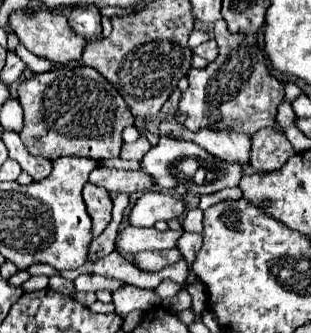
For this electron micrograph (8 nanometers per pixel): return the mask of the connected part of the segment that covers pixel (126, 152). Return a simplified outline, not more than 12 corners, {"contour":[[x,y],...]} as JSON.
{"contour":[[142,136],[134,144],[122,146],[120,158],[140,160],[150,144]]}

